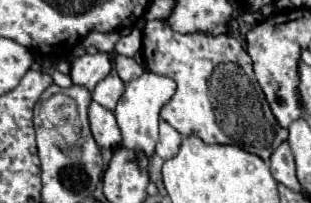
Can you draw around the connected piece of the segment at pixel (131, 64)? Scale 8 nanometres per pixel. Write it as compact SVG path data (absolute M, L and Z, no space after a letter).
M117 54L117 56L113 58L113 64L115 64L115 70L117 70L117 74L119 74L119 78L121 78L123 82L129 82L129 80L133 80L133 78L137 78L137 76L143 74L143 66L139 66L139 64L137 64L133 58L129 58L129 56Z

